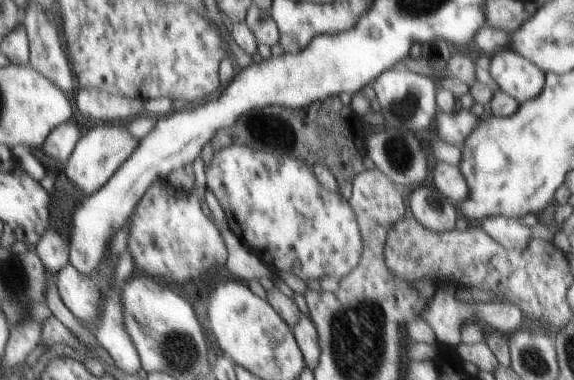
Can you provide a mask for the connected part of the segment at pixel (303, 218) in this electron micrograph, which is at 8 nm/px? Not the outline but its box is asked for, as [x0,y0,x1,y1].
[204,146,364,280]

